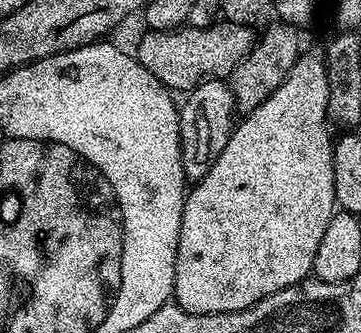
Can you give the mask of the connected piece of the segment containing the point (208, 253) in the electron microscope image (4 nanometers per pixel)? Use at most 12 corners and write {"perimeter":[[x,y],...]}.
{"perimeter":[[323,50],[187,192],[173,300],[311,276],[336,212]]}

